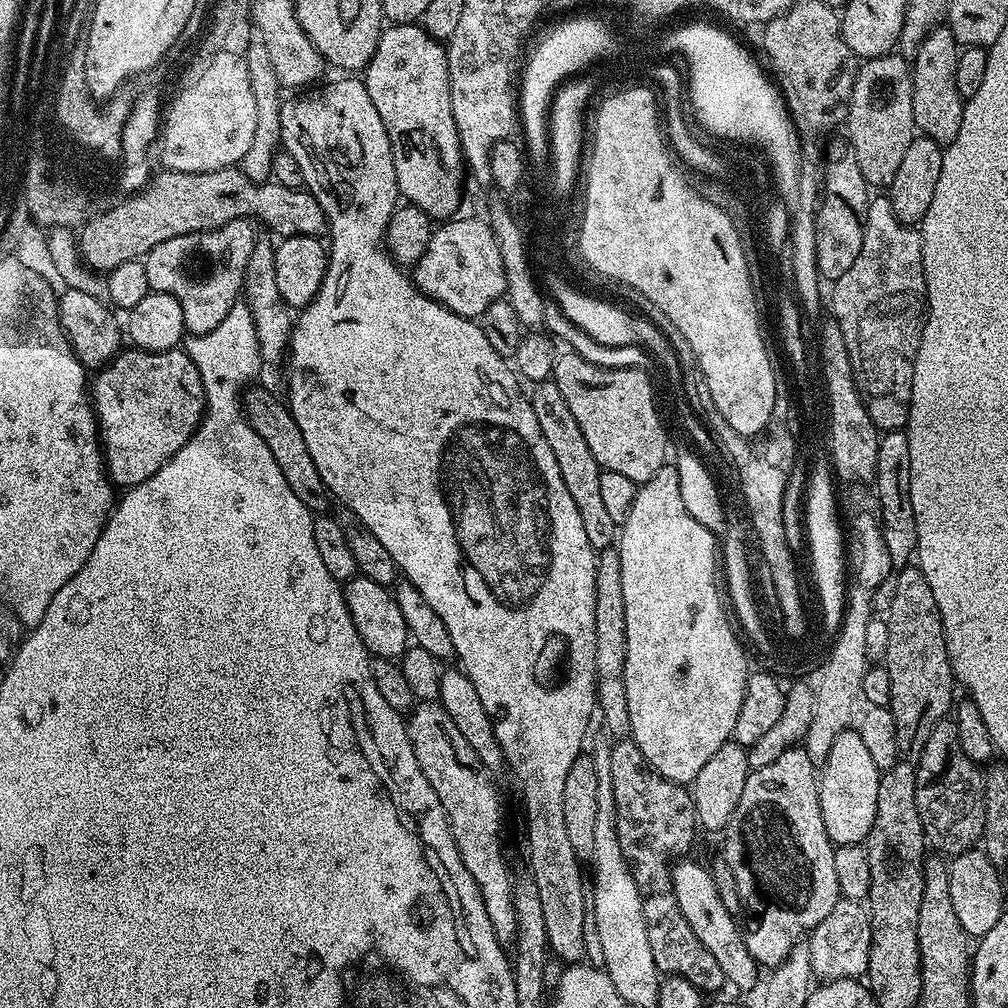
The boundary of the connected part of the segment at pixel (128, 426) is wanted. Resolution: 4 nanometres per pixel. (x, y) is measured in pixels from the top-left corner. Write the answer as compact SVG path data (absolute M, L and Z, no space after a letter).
M184 350L170 352L121 351L110 363L95 373L90 384L90 394L99 405L102 421L101 442L104 466L113 485L135 486L154 475L155 472L195 434L204 416L205 402L202 378L198 367Z

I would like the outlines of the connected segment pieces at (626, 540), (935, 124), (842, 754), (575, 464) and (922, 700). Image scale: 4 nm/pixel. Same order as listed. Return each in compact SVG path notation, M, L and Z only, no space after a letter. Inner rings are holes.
M665 462L665 464L664 464L664 465L663 465L663 466L662 466L662 467L660 467L660 469L658 469L658 471L656 471L656 472L655 472L655 474L654 474L654 475L652 475L652 477L650 477L650 478L649 478L649 480L647 480L647 482L646 482L646 483L645 483L645 484L642 484L642 485L639 485L639 487L637 487L637 489L636 489L636 497L635 497L635 498L634 498L634 506L633 506L633 507L632 507L632 508L631 508L631 509L630 509L630 518L626 518L626 522L625 522L625 523L624 523L624 524L623 524L623 525L622 525L622 527L621 527L621 528L620 528L620 529L619 529L619 532L620 532L620 544L619 544L619 543L618 543L618 551L619 551L619 553L620 553L620 558L621 558L621 572L622 572L622 591L623 591L623 593L624 593L624 594L625 594L625 620L626 620L626 622L627 622L627 623L628 623L628 624L629 624L629 625L630 625L630 627L629 627L629 628L628 628L628 629L627 629L627 630L626 630L626 658L625 658L625 686L626 686L626 703L627 703L627 705L628 705L628 706L629 706L629 730L630 730L630 732L631 732L631 735L630 735L630 739L632 739L632 741L634 741L634 743L635 743L635 744L636 744L636 745L637 745L637 746L638 746L638 750L642 750L642 754L643 754L643 755L644 755L644 757L645 757L645 758L646 758L646 762L647 762L647 763L648 763L648 765L650 765L650 766L651 766L651 767L652 767L652 769L654 769L654 771L656 771L656 772L657 772L657 773L658 773L658 775L659 775L659 776L661 776L661 777L662 777L662 778L663 778L663 780L672 780L672 781L674 781L674 782L675 782L675 783L676 783L676 784L683 784L683 785L685 785L685 786L688 786L688 785L691 785L691 782L692 782L692 779L693 779L693 778L694 778L694 777L695 777L695 776L696 776L696 775L697 775L697 774L698 774L698 770L702 770L702 766L706 766L706 762L710 762L710 757L711 757L711 756L712 756L712 755L714 755L714 754L715 754L715 752L716 752L716 751L718 751L718 750L719 750L719 748L721 748L721 747L722 747L722 745L723 745L723 744L726 744L726 743L729 743L729 741L731 741L731 740L732 740L732 731L733 731L733 730L734 730L734 722L738 722L738 710L742 710L742 698L743 698L743 697L744 697L744 691L745 691L745 690L746 690L746 682L747 682L747 681L748 681L748 678L749 678L749 675L750 675L750 667L749 667L749 668L748 668L748 660L747 660L747 658L746 658L746 657L744 657L744 648L743 648L743 646L742 646L742 645L740 645L740 640L741 640L741 637L740 637L740 636L739 636L739 635L738 635L738 632L737 632L737 629L736 629L736 628L735 628L735 630L734 630L734 629L732 629L732 624L731 624L731 622L730 622L730 621L728 621L728 616L727 616L727 614L726 614L726 613L724 613L724 608L723 608L723 606L722 606L722 605L720 605L720 594L721 594L721 598L722 598L722 592L721 592L721 589L720 589L720 592L719 592L719 590L718 590L718 589L716 589L716 560L717 560L717 564L718 564L718 554L717 554L717 558L716 558L716 544L717 544L717 548L718 548L718 536L717 536L717 535L716 535L716 534L714 534L714 533L711 533L711 532L710 532L710 530L706 530L706 527L705 527L705 526L702 526L702 524L701 524L701 523L699 523L699 522L698 522L698 521L697 521L697 519L695 519L695 518L694 518L694 517L693 517L693 515L691 515L691 514L690 514L690 513L689 513L689 511L687 511L687 510L686 510L686 507L685 507L685 503L683 503L683 502L682 502L682 497L681 497L681 487L680 487L680 485L679 485L679 474L678 474L678 470L677 470L677 469L676 469L676 465L675 465L675 463L672 463L672 462ZM636 580L640 580L640 592L632 592L632 584L636 584Z
M934 30L924 39L910 64L915 131L921 136L929 136L941 146L947 146L958 138L958 126L962 126L962 114L966 107L966 102L958 94L958 82L954 82L957 55L954 34L947 30Z
M845 730L837 734L825 764L818 772L822 826L826 826L826 834L833 845L863 845L867 841L874 826L874 814L878 814L881 775L882 770L874 766L872 756L855 730Z
M546 379L531 390L534 418L538 418L542 438L546 438L550 450L554 450L554 462L558 462L558 470L562 470L562 482L566 482L566 489L570 490L570 495L578 506L583 525L591 529L593 522L602 522L604 518L602 493L598 490L602 469L596 463L594 454L590 454L590 446L586 446L586 438L582 438L582 430L578 430L578 422L574 422L574 414L570 414L570 406L566 406L566 398L562 398L562 390L558 390L555 379Z
M916 566L901 567L899 572L886 614L889 645L883 663L890 674L890 707L898 734L898 750L905 761L916 762L923 754L936 723L947 712L949 715L953 711L954 677L940 612L936 609L934 594L930 594L926 578Z

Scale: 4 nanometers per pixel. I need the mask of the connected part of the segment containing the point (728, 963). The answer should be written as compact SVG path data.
M680 858L672 865L672 889L674 898L678 898L678 910L682 910L682 920L690 922L690 930L698 937L698 942L714 954L714 962L722 966L722 974L729 985L736 988L752 988L756 984L758 963L751 956L744 941L741 925L736 925L732 912L726 901L720 897L720 888L716 880L692 858Z

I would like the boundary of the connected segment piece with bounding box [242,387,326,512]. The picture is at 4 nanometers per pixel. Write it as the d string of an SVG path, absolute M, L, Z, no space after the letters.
M249 387L242 396L249 427L263 438L266 446L270 447L270 452L274 456L278 468L282 470L282 476L286 478L287 485L290 486L301 503L311 511L325 511L326 502L320 497L326 492L324 483L321 481L321 475L318 474L314 460L310 457L302 430L300 430L290 408L282 400L281 403L274 393L267 392L264 388L251 388Z

